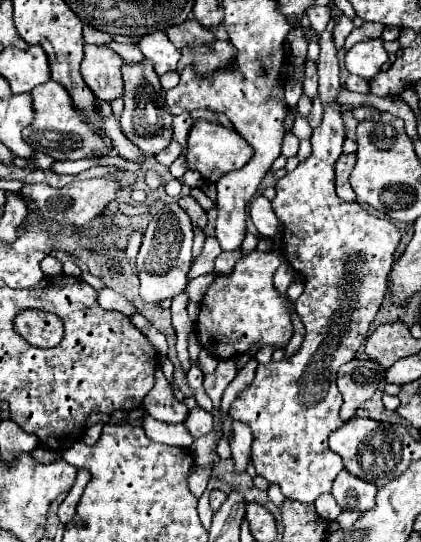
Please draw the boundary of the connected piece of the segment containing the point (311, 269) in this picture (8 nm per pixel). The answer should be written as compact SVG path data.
M330 17L328 27L318 33L318 93L324 103L324 119L322 125L312 133L312 155L276 183L276 197L272 201L272 209L282 223L282 253L288 257L290 267L296 271L296 275L304 275L304 293L294 305L306 327L306 335L300 349L290 359L270 361L266 365L260 363L254 381L236 395L228 409L230 417L248 423L254 433L252 461L256 473L268 483L276 483L286 499L294 499L300 503L314 503L318 495L330 493L332 481L342 471L340 455L336 455L328 447L328 435L342 425L342 419L338 415L342 401L336 389L336 373L340 365L354 359L358 347L366 341L368 327L374 321L388 291L386 275L394 263L394 253L402 237L400 229L390 219L370 215L362 205L346 203L334 191L334 165L342 155L342 143L346 139L342 115L336 105L336 93L340 89L340 69L336 47L332 41L334 25L336 19Z

